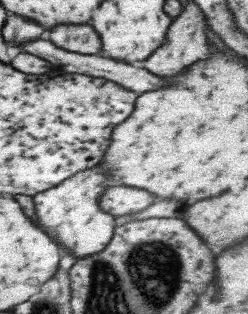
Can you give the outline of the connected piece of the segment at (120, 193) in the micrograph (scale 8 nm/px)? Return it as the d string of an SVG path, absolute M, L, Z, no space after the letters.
M108 184L108 188L100 196L101 209L116 218L139 213L147 209L151 203L155 203L155 197L149 191L123 184Z

